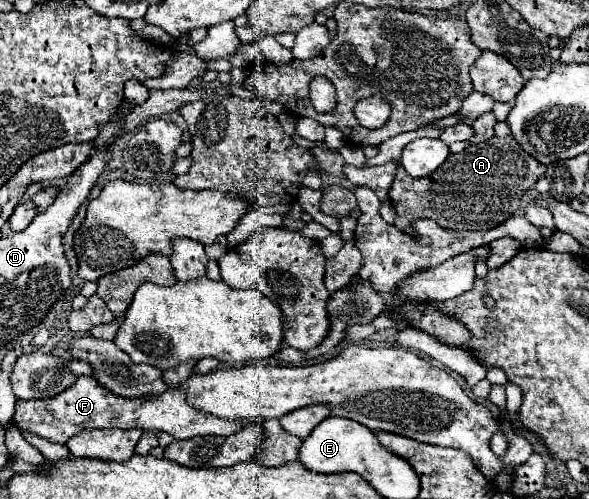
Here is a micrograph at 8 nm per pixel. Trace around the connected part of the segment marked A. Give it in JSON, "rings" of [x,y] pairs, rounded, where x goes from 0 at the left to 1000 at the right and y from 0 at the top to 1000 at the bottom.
{"rings":[[[835,275],[798,291],[778,311],[764,311],[754,331],[733,347],[733,363],[730,355],[703,359],[689,339],[676,335],[659,387],[672,423],[669,451],[686,467],[696,463],[706,439],[737,439],[754,459],[829,463],[883,419],[886,391],[924,351],[924,339],[927,335],[900,315],[873,275]]]}

